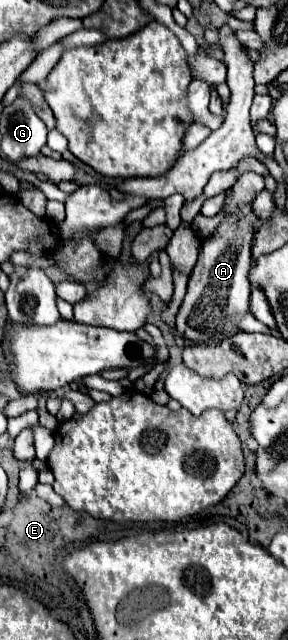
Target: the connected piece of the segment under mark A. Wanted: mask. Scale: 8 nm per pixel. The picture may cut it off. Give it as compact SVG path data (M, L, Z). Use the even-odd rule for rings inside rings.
M244 172L236 178L236 184L226 192L226 204L222 210L222 222L212 232L210 238L202 242L198 262L188 282L188 292L176 314L176 330L194 342L204 342L220 336L238 332L238 326L232 322L234 312L248 312L250 282L248 270L252 266L252 244L254 244L254 226L258 216L254 214L254 198L264 190L264 176L256 172Z

